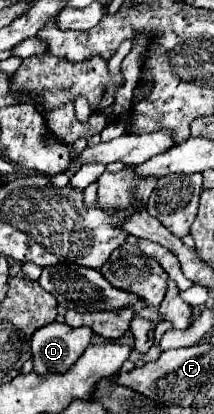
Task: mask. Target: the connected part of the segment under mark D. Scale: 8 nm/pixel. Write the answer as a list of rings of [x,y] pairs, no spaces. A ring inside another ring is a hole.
[[[47,324],[31,336],[31,360],[35,374],[67,372],[91,344],[89,326],[73,328],[67,324]]]

